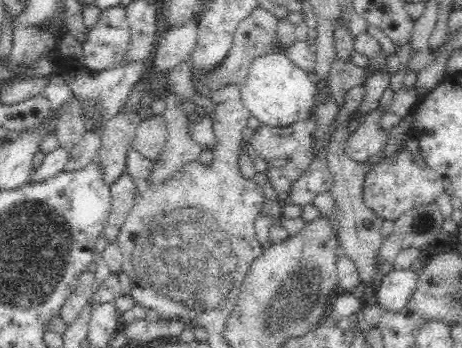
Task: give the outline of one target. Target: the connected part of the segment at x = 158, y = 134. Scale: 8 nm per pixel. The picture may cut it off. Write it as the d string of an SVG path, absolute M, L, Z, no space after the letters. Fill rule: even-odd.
M152 116L137 125L133 147L141 156L154 161L166 141L166 122L162 116Z

